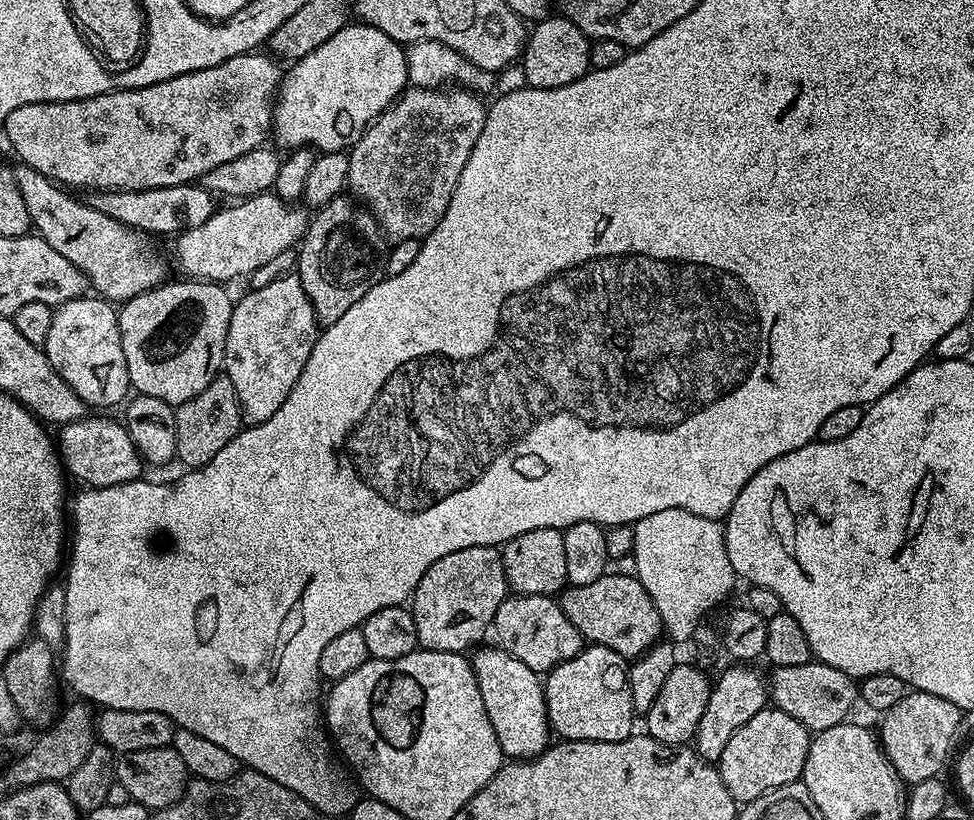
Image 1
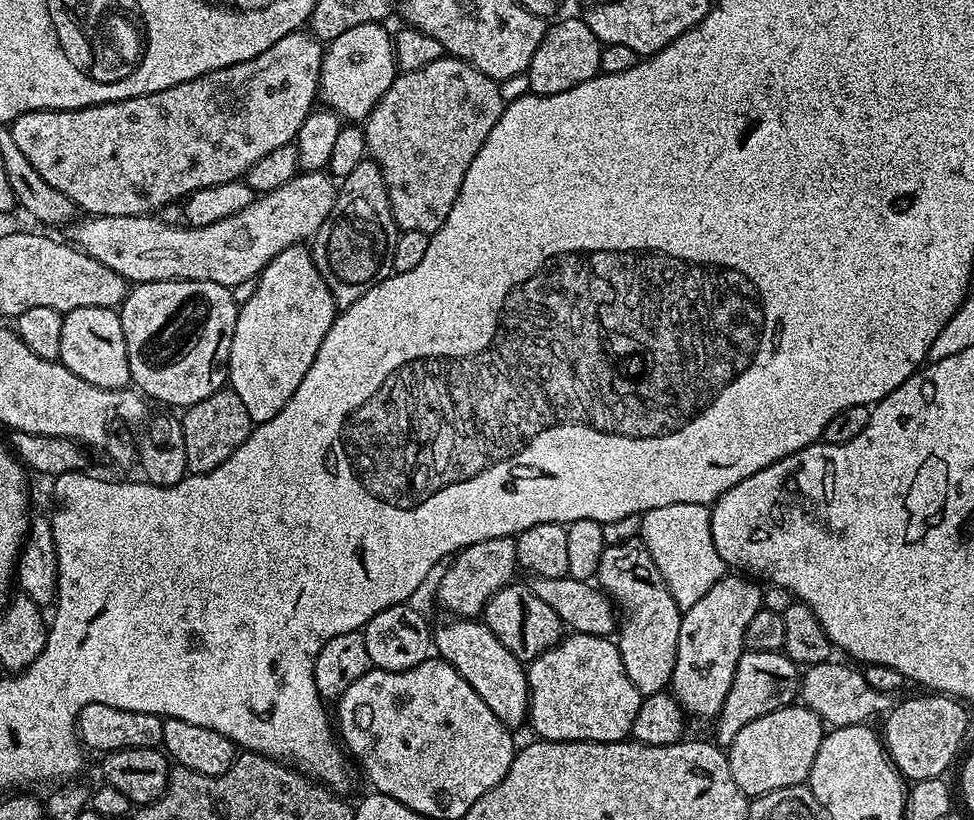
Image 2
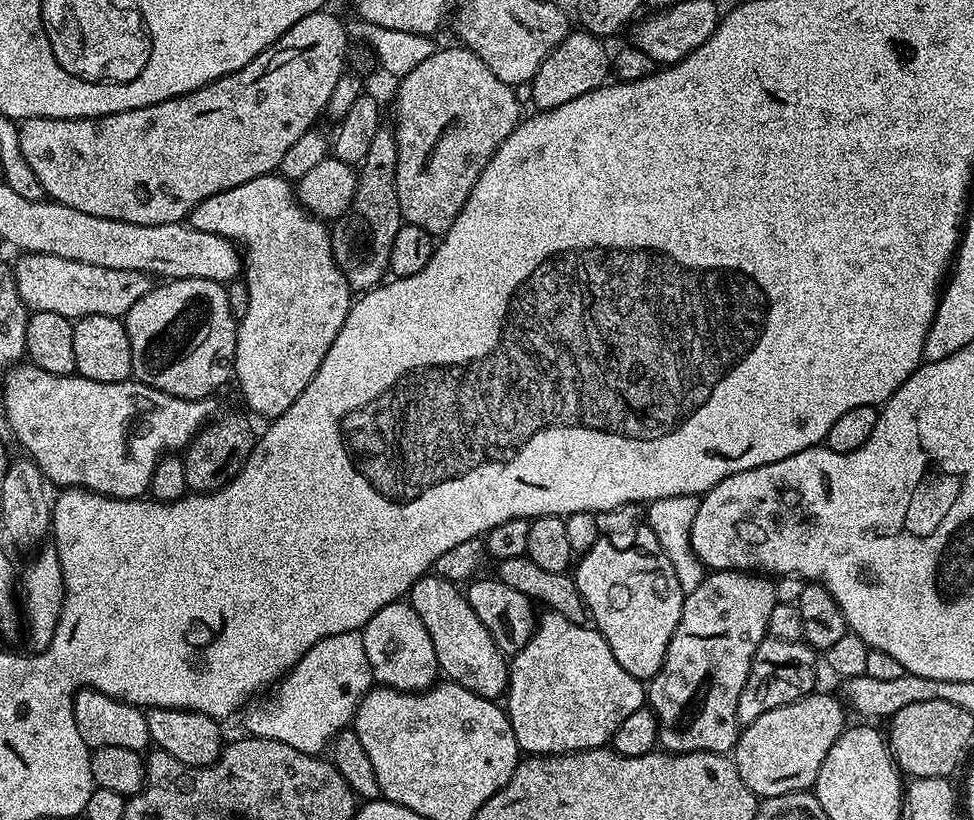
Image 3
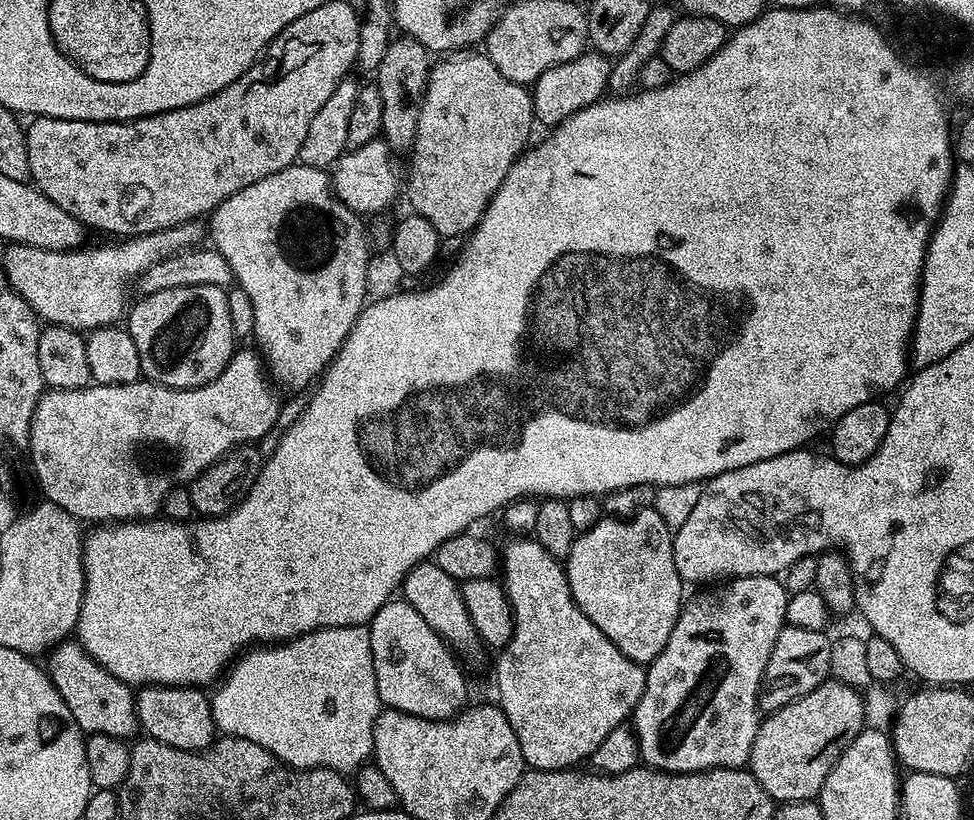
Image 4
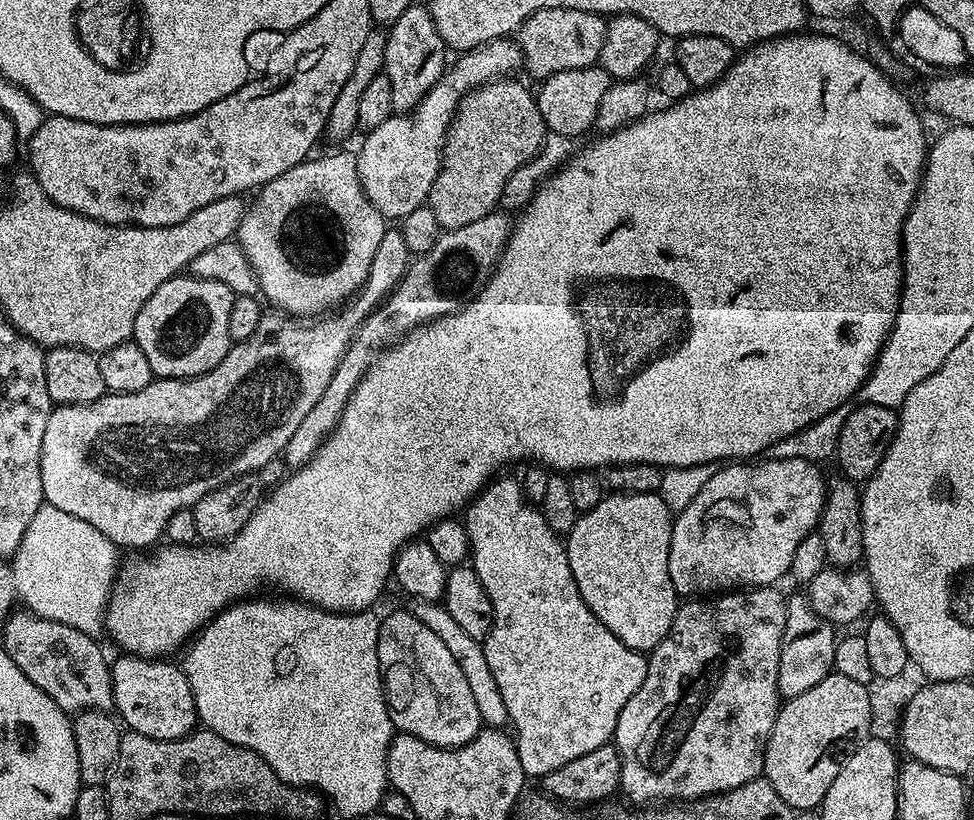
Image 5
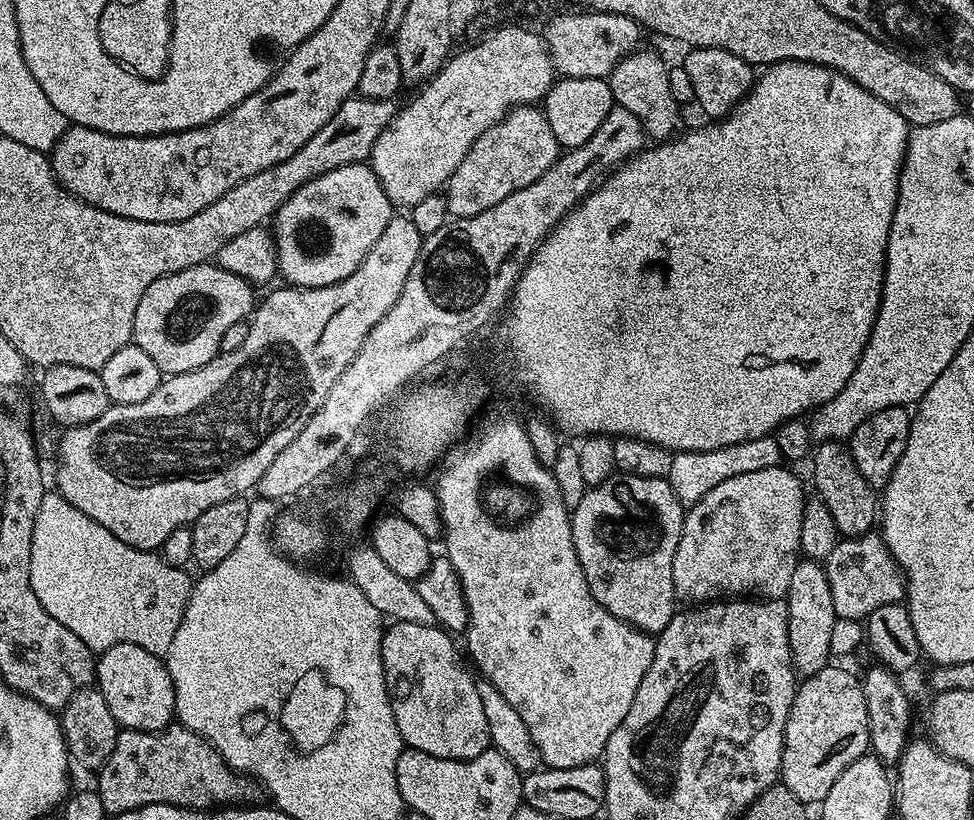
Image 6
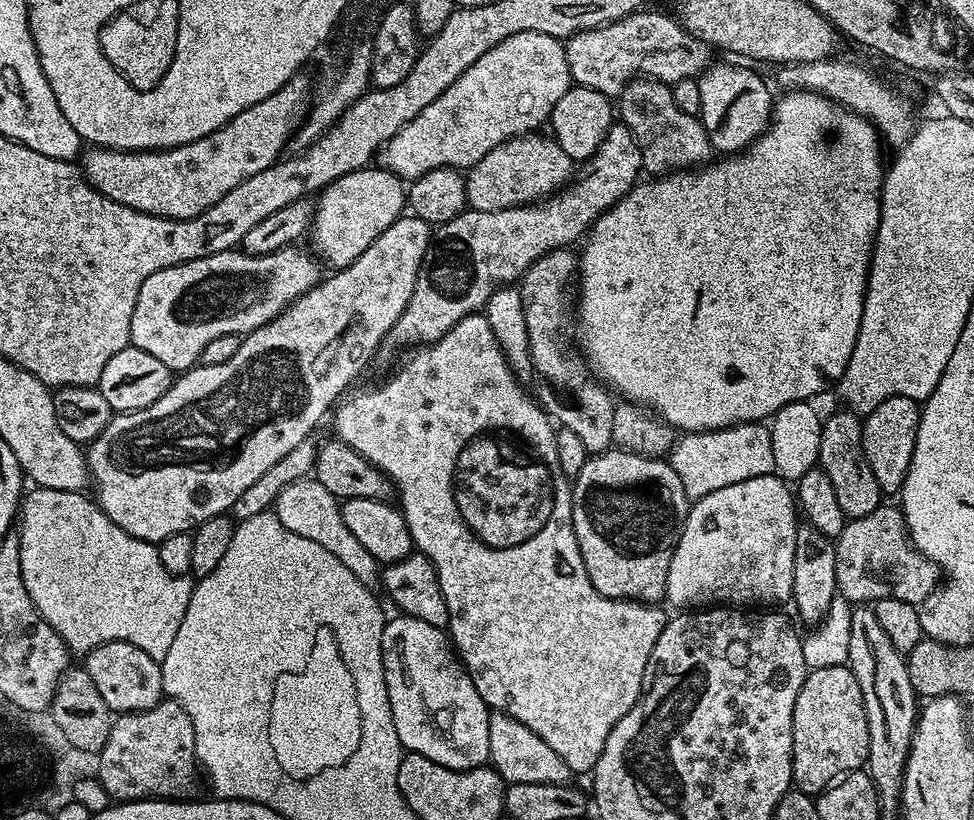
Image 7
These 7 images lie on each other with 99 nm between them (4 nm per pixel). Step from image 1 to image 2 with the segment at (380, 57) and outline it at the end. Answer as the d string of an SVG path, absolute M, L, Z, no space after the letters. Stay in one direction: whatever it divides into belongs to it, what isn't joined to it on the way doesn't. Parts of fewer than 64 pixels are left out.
M383 23L354 26L354 30L346 30L346 34L338 34L338 38L327 41L320 67L318 96L345 121L360 122L367 118L382 94L386 94L396 80L398 69L394 40L384 27Z

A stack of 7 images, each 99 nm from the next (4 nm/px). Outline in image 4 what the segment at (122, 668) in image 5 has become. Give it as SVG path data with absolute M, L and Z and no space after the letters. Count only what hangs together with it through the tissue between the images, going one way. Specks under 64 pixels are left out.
M149 684L135 693L140 732L149 740L166 742L174 750L200 752L217 739L218 729L207 691L200 688L179 688L169 684Z

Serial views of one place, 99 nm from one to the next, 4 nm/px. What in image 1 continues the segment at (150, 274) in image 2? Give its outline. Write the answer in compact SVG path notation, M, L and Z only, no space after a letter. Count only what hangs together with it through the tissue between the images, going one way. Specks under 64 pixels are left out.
M274 191L264 192L261 196L249 196L243 202L229 204L232 204L229 208L221 207L210 218L206 218L202 226L194 226L175 237L176 260L180 263L180 268L184 271L181 273L185 277L205 282L228 282L224 280L236 280L239 276L247 278L254 270L258 270L258 266L263 266L265 262L270 262L270 258L282 254L282 250L295 249L308 228L309 213L295 203L280 200Z

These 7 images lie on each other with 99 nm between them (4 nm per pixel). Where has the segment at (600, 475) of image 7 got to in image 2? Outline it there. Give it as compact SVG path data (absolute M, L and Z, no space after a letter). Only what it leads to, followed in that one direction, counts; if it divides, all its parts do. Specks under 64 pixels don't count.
M639 539L607 545L595 579L622 613L618 620L618 647L630 682L634 682L641 697L665 691L671 685L674 662L678 658L682 609L674 602L658 566L654 566L650 550Z

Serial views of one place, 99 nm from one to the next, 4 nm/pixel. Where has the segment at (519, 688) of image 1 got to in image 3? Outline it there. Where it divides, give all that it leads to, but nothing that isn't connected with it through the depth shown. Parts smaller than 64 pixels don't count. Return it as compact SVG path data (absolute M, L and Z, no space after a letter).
M435 574L414 582L410 593L412 608L422 618L430 638L434 642L436 666L449 681L461 684L466 690L487 700L499 701L508 691L508 665L504 653L498 650L490 630L478 622L478 614L470 610L470 602L451 580Z

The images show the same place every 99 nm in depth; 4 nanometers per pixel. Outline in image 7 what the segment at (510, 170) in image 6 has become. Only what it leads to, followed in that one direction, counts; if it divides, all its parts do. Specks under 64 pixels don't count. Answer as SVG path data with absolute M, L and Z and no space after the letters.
M529 134L526 136L515 136L490 150L482 162L475 164L466 172L466 198L468 208L473 212L489 212L490 210L502 210L513 208L519 204L531 204L539 202L552 195L553 192L565 187L573 179L574 162L562 146L558 146L555 139L547 135Z

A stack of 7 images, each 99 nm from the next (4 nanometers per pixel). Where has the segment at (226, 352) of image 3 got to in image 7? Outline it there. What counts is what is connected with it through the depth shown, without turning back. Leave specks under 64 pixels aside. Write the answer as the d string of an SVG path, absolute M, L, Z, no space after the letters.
M289 246L265 256L251 256L243 250L219 252L150 274L150 278L142 282L142 290L138 290L138 302L134 302L134 318L130 318L131 347L146 350L146 354L158 358L158 362L174 374L187 372L199 361L202 350L206 350L212 339L222 338L222 334L231 332L253 332L320 283L321 261L307 247L300 247Z

